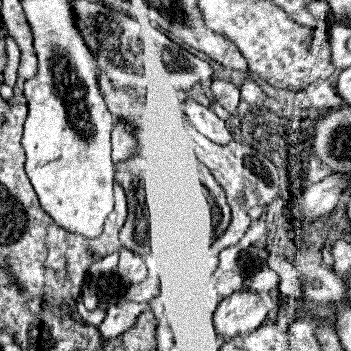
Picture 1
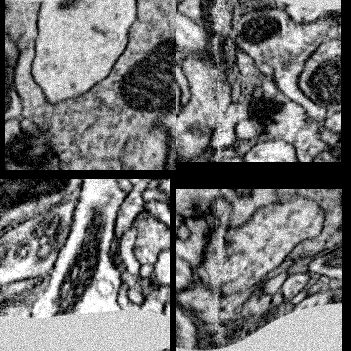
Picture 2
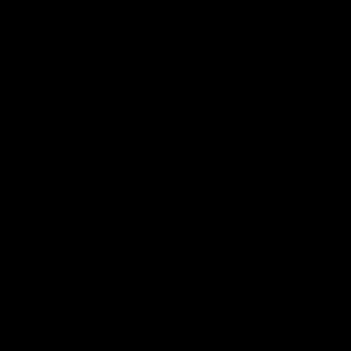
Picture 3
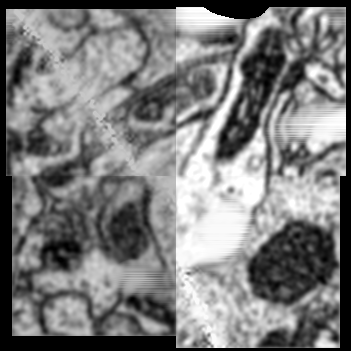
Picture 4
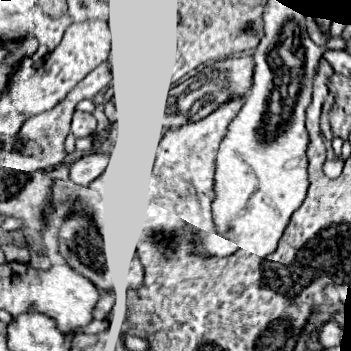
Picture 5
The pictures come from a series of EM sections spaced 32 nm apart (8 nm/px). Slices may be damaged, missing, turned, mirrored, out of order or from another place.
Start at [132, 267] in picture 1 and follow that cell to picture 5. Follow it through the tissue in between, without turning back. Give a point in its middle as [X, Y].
[102, 309]

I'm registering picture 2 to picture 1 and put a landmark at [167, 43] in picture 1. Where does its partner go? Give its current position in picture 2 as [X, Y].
[1, 241]

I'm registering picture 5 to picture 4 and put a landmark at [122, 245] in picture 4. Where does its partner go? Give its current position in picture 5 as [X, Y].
[85, 261]

